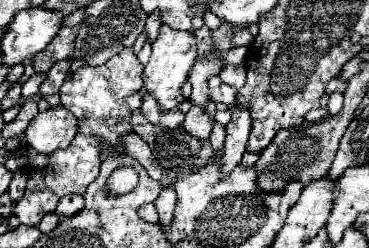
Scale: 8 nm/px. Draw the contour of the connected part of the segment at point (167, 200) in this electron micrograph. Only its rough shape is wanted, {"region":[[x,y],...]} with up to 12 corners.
{"region":[[164,184],[156,204],[160,228],[172,226],[174,186]]}

